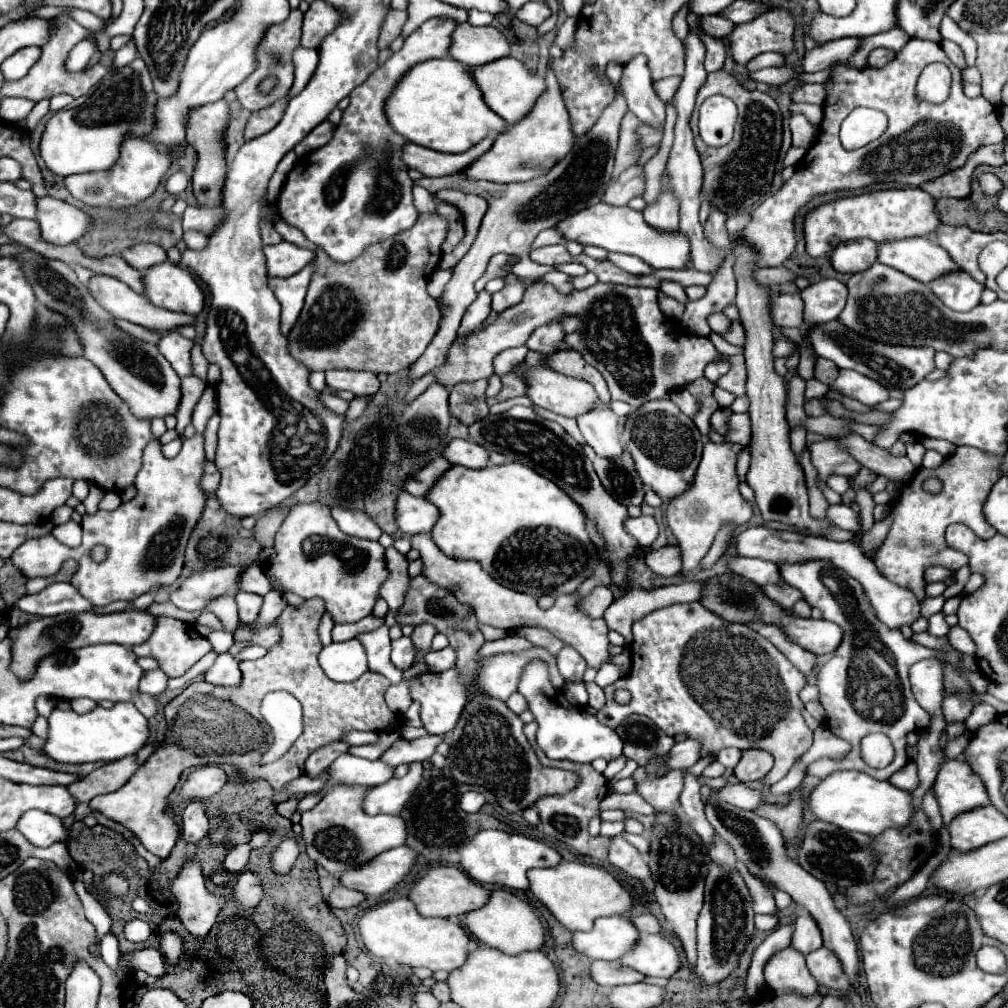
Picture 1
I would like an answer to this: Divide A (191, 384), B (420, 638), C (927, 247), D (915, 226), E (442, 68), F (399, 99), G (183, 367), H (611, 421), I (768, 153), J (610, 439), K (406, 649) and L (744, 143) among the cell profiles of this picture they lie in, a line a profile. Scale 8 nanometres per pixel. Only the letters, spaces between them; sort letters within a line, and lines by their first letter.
A
B
C
D
E F
G
H J
I L
K

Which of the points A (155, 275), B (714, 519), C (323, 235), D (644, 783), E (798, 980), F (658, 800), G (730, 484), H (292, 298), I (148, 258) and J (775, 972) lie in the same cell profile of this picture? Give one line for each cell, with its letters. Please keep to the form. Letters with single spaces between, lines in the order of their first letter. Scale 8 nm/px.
A
B G
C
D F
E J
H
I

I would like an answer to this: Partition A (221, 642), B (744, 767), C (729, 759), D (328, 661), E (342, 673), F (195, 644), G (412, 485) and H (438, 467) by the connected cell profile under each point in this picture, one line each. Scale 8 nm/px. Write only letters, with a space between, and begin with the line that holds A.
A
B
C
D E
F
G H

